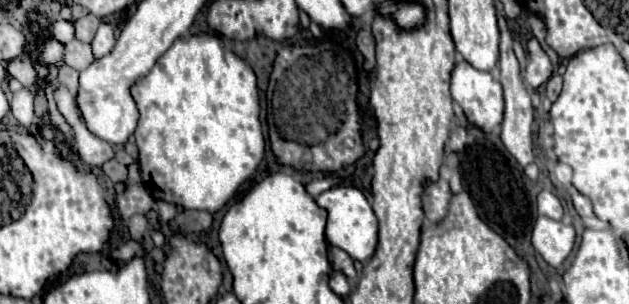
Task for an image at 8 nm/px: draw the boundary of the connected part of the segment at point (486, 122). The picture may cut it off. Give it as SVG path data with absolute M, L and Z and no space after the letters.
M463 58L451 72L451 96L461 104L467 120L485 132L503 120L503 86L491 72L469 66Z

